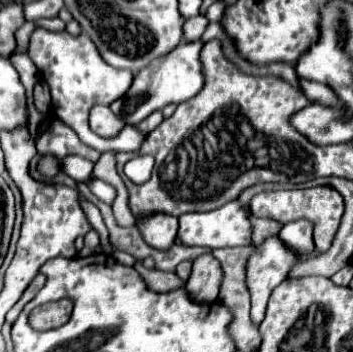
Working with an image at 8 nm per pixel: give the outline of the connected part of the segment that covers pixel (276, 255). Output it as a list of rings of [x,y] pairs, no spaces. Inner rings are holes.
[[[272,236],[264,240],[258,248],[258,252],[248,262],[248,290],[252,294],[252,324],[258,326],[264,320],[266,302],[272,294],[272,290],[286,278],[288,270],[310,256],[296,256],[290,252],[278,236]]]

